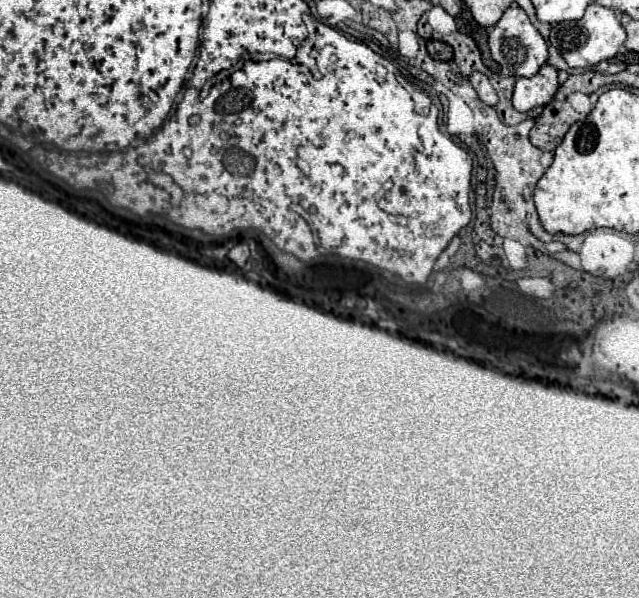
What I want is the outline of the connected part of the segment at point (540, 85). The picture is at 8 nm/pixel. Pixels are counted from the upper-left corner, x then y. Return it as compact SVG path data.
M543 65L535 77L521 77L513 89L513 107L517 111L531 111L533 107L547 105L559 87L557 69L551 65Z

